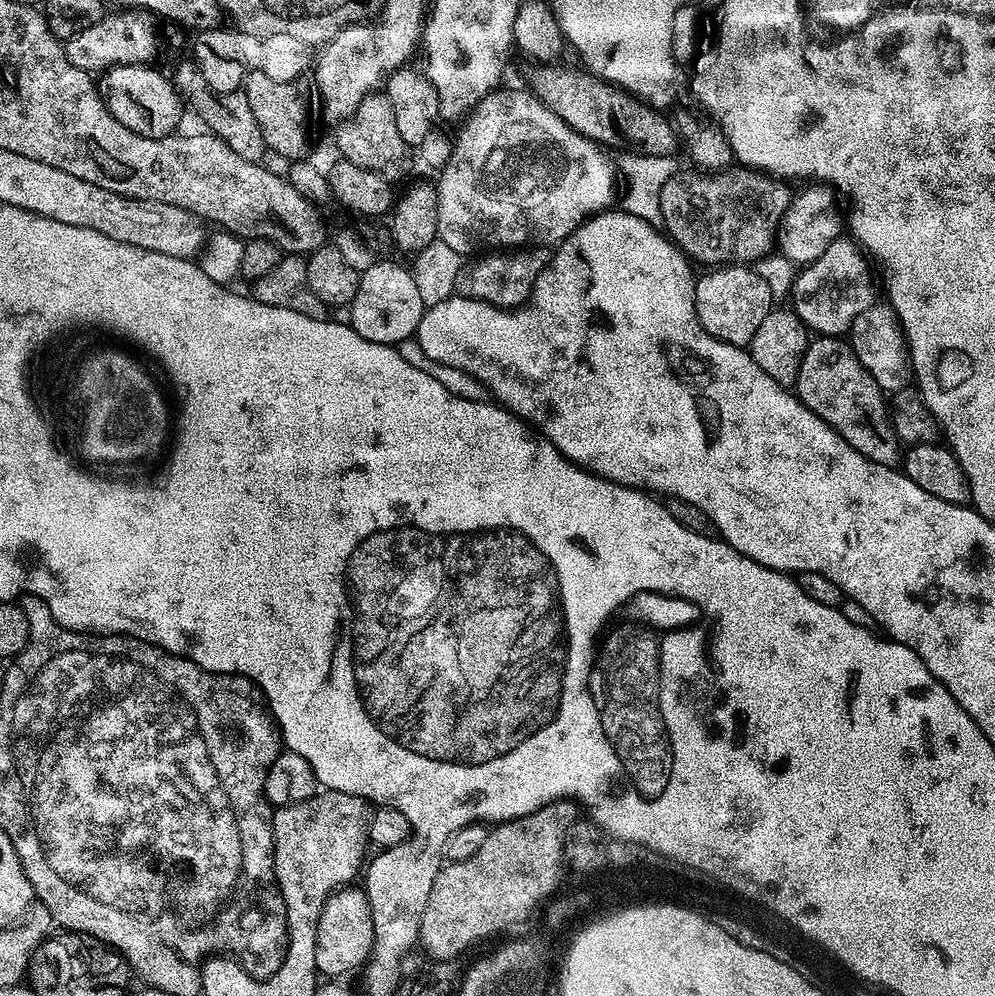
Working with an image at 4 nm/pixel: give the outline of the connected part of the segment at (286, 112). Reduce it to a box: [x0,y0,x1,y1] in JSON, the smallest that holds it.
[242,70,309,162]

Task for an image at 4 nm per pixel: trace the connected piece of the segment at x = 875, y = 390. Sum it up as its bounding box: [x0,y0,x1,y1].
[794,335,902,469]

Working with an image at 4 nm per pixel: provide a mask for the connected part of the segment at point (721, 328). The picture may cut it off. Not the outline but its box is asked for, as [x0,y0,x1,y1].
[696,266,774,349]

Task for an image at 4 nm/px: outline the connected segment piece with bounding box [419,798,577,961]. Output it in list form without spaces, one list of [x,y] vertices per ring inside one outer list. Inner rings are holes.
[[[572,798],[551,800],[546,806],[534,810],[530,814],[517,816],[515,820],[505,820],[497,823],[495,827],[493,827],[496,829],[494,829],[493,832],[489,831],[484,839],[477,844],[476,851],[470,854],[470,858],[448,862],[441,867],[440,872],[434,878],[434,886],[430,890],[430,902],[426,902],[426,910],[422,914],[422,922],[420,923],[419,943],[421,945],[425,944],[425,946],[428,947],[428,952],[432,955],[432,958],[435,958],[437,961],[444,961],[467,953],[473,946],[479,945],[480,939],[484,937],[484,933],[499,928],[505,921],[510,921],[513,917],[518,917],[528,912],[528,908],[532,907],[533,901],[536,901],[537,897],[543,896],[545,892],[548,892],[548,890],[552,888],[553,880],[556,880],[557,852],[559,851],[555,844],[558,842],[558,838],[561,837],[561,833],[564,832],[565,824],[568,824],[568,821],[572,819],[573,807],[576,803],[577,801]]]

